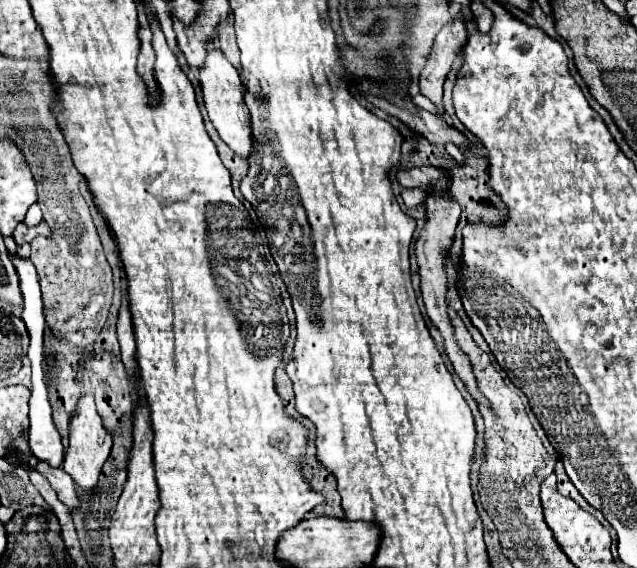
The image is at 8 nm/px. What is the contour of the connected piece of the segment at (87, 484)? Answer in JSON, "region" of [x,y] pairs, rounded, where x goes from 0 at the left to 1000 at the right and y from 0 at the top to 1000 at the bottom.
{"region":[[[132,695],[122,706],[122,720],[119,720],[113,745],[110,745],[110,787],[104,794],[104,808],[100,808],[100,819],[97,819],[100,829],[110,833],[110,840],[116,843],[116,850],[126,861],[132,861],[132,864],[148,861],[151,850],[154,850],[157,826],[173,801],[173,787],[176,787],[176,769],[160,748],[160,738],[151,724],[148,702],[144,702],[144,695]]]}

